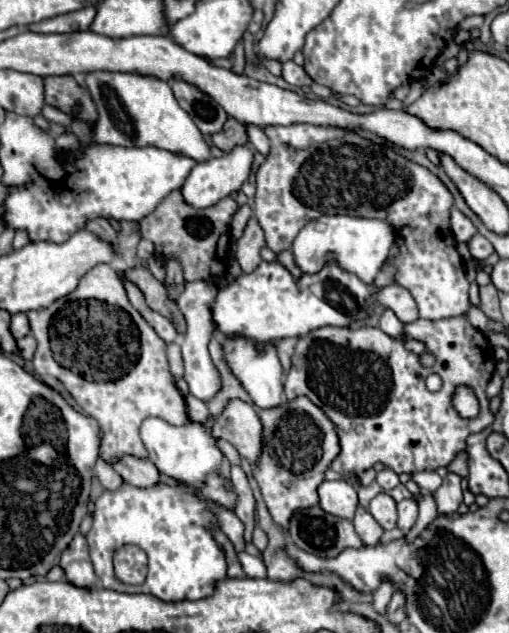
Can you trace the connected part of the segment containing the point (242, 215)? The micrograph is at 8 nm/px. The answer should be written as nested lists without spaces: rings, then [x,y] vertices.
[[[245,204],[245,206],[241,206],[237,212],[235,212],[235,216],[233,216],[233,220],[231,220],[231,240],[239,240],[239,236],[241,236],[241,232],[243,232],[243,228],[245,228],[245,224],[247,224],[247,220],[249,220],[249,216],[251,216],[251,208]]]

